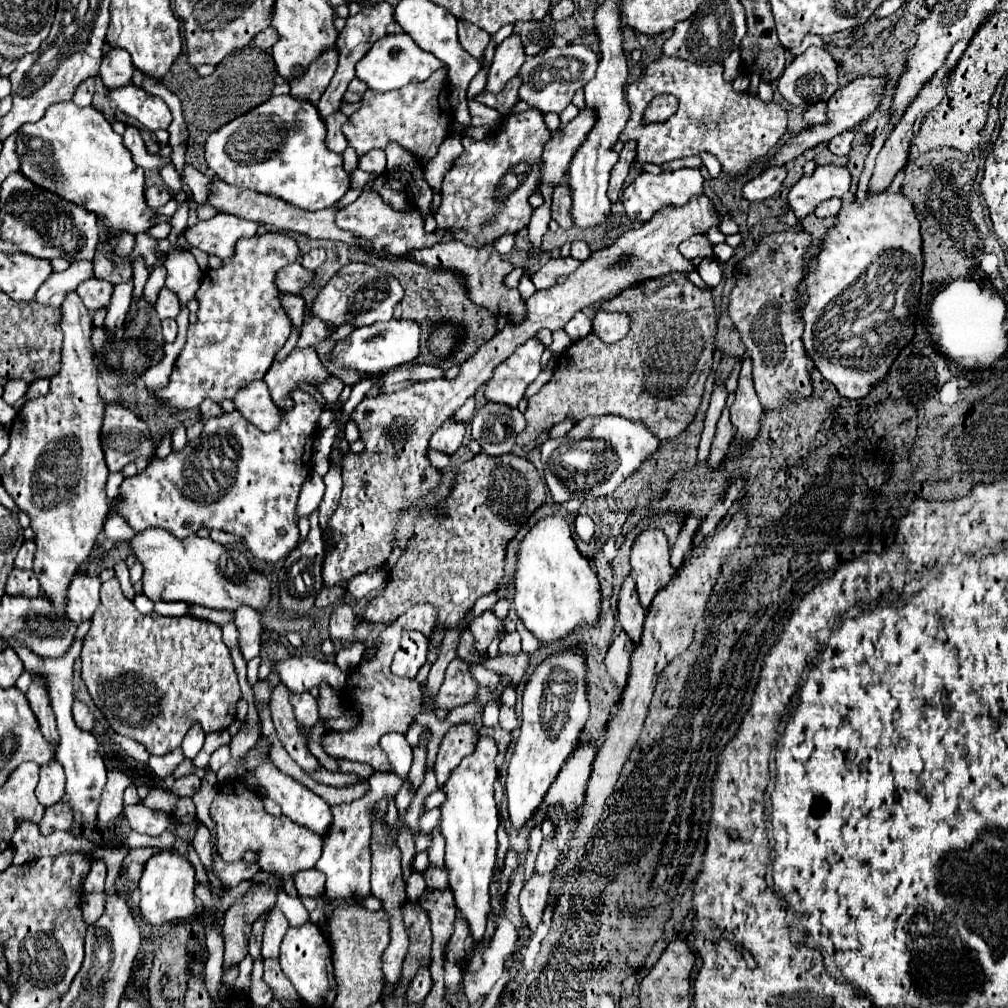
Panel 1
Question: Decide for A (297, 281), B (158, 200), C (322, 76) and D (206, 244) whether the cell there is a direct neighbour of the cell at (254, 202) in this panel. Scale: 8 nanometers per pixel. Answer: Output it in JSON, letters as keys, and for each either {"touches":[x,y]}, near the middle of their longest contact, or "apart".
{"A":"apart","B":"apart","C":"apart","D":{"touches":[240,217]}}

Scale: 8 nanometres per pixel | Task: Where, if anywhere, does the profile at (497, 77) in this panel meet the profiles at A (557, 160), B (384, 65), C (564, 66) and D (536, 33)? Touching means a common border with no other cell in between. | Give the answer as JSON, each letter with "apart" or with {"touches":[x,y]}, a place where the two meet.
{"A":"apart","B":"apart","C":{"touches":[521,66]},"D":{"touches":[520,40]}}

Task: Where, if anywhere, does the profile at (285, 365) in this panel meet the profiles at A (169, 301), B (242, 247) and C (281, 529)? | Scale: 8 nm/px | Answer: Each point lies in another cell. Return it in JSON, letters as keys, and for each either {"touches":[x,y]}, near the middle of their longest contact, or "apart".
{"A":"apart","B":{"touches":[268,369]},"C":{"touches":[292,400]}}

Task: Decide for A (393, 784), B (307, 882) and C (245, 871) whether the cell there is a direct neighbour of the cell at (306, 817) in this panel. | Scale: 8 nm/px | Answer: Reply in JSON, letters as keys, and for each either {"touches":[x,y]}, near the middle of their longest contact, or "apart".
{"A":{"touches":[330,823]},"B":"apart","C":"apart"}

